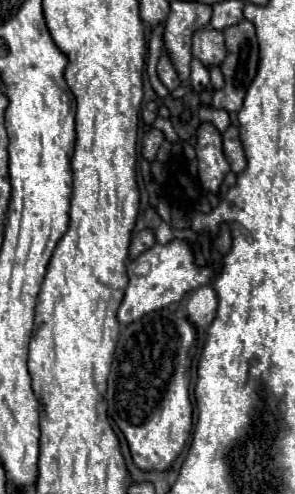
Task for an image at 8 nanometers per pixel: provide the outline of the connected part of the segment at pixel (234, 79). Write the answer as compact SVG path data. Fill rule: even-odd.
M241 21L235 27L229 27L223 31L225 35L225 45L227 45L227 57L221 63L221 71L225 77L225 89L223 91L215 91L213 99L211 99L211 107L213 109L223 109L227 113L231 111L239 111L247 93L247 87L251 85L255 73L257 73L257 61L259 61L259 45L257 45L257 37L255 37L255 25L251 21Z

